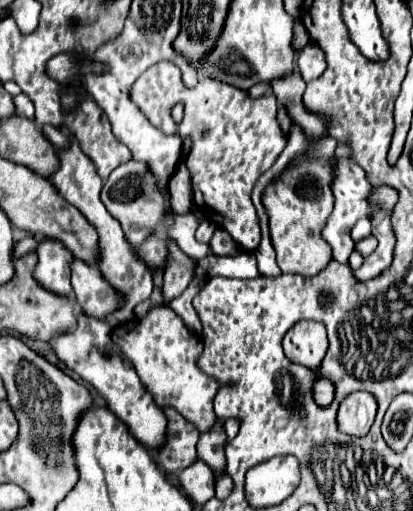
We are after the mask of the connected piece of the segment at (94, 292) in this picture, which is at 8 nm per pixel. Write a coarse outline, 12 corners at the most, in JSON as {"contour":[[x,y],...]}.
{"contour":[[71,264],[71,286],[87,316],[103,320],[121,298],[95,266]]}

